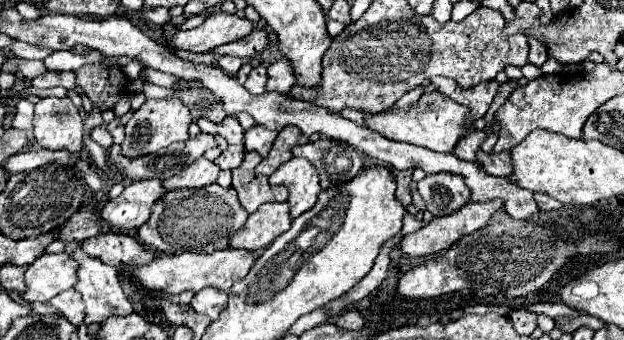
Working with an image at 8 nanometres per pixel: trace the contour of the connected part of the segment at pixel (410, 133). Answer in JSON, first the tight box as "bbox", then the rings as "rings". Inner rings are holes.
{"bbox":[366,93,474,151],"rings":[[[426,93],[420,97],[420,101],[416,103],[416,107],[412,107],[410,111],[402,111],[402,109],[394,109],[394,111],[386,111],[380,115],[366,115],[366,127],[370,127],[372,131],[382,133],[384,137],[392,139],[392,141],[404,141],[410,145],[422,145],[434,151],[452,151],[456,147],[456,143],[468,133],[474,131],[474,123],[470,121],[470,109],[464,109],[462,105],[458,105],[456,101],[450,101],[450,97],[446,97],[444,93]]]}

